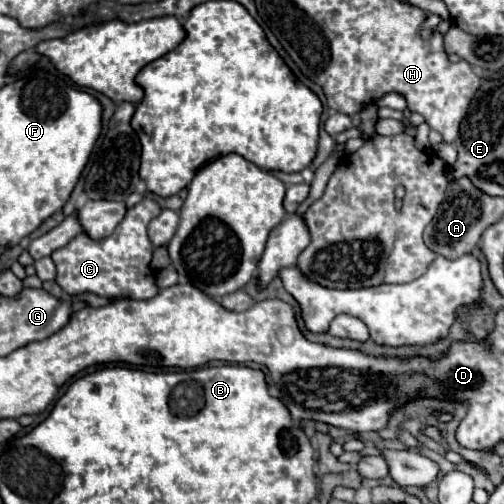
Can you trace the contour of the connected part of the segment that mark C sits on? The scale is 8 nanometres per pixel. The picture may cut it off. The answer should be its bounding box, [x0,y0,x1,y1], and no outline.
[51,199,161,299]

